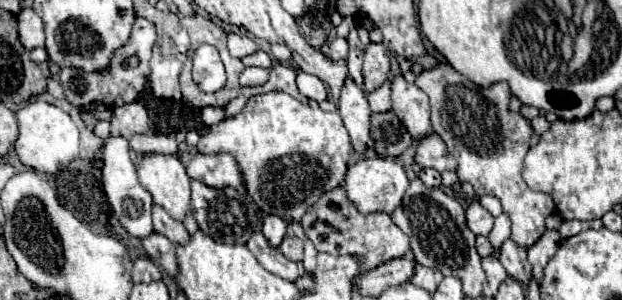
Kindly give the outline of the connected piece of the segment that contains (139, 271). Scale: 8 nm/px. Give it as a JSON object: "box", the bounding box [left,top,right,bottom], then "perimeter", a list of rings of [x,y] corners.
{"box":[132,258,162,282],"perimeter":[[[138,258],[134,262],[134,270],[132,270],[134,282],[154,282],[160,278],[162,278],[162,272],[150,258]]]}

